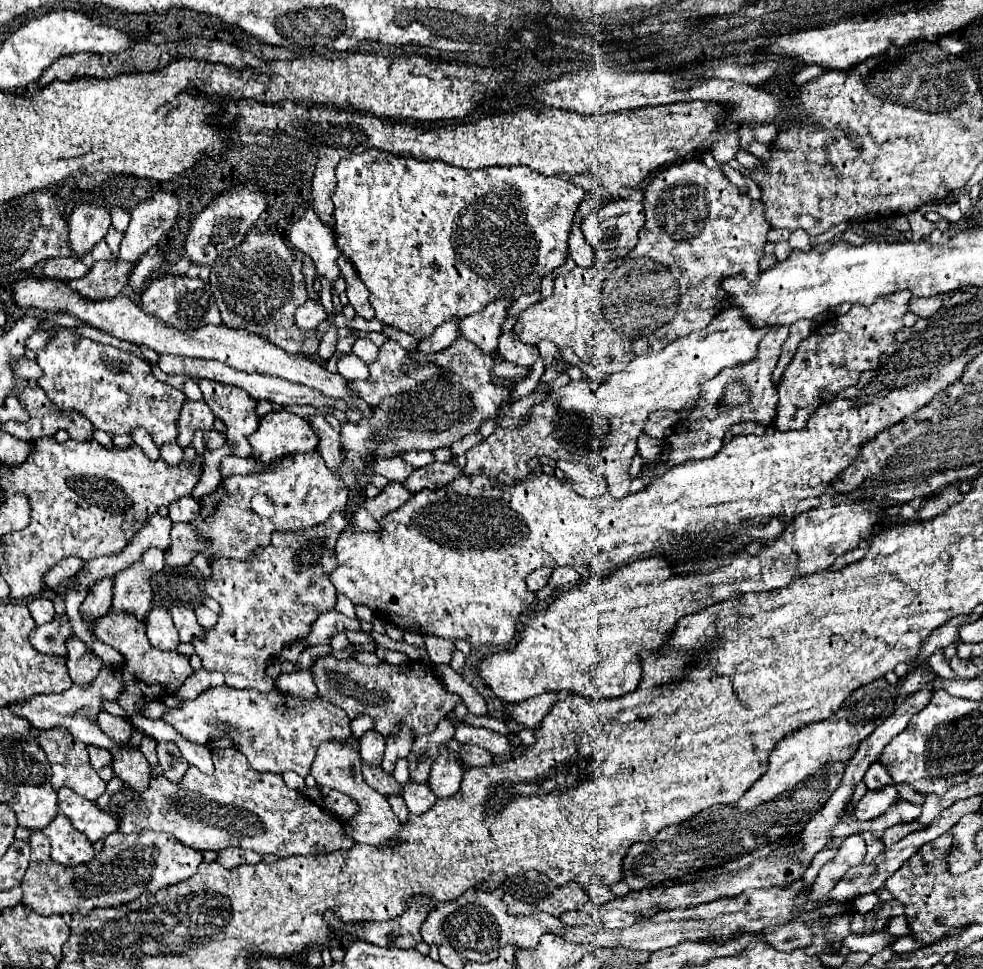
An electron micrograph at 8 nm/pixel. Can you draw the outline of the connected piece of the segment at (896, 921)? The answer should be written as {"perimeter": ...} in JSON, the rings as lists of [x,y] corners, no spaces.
{"perimeter":[[[904,915],[892,917],[892,919],[888,921],[888,925],[884,927],[884,931],[886,931],[886,933],[892,933],[892,935],[908,935],[908,925],[906,925],[906,921],[904,921]]]}

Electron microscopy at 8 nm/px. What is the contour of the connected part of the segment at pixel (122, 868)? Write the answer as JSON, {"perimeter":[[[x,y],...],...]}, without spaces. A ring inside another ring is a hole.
{"perimeter":[[[34,831],[30,837],[32,859],[22,877],[22,905],[30,907],[40,915],[64,915],[80,913],[88,915],[96,907],[114,907],[138,899],[142,893],[156,893],[162,887],[176,885],[192,877],[202,863],[202,853],[182,845],[170,833],[112,833],[104,841],[104,851],[98,853],[88,865],[60,865],[48,859],[48,839]],[[108,847],[108,849],[106,849]],[[110,851],[110,855],[106,853]]]}

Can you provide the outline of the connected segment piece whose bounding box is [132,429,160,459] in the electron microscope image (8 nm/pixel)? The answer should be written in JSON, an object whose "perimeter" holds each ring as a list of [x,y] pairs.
{"perimeter":[[[136,429],[136,431],[132,433],[132,439],[134,439],[134,443],[136,443],[150,459],[160,459],[160,449],[154,445],[152,437],[150,437],[144,429]]]}

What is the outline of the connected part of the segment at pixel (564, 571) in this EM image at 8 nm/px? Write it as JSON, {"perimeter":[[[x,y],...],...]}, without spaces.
{"perimeter":[[[558,567],[552,571],[550,583],[556,587],[557,590],[568,590],[580,581],[580,575],[574,571],[574,567]]]}

